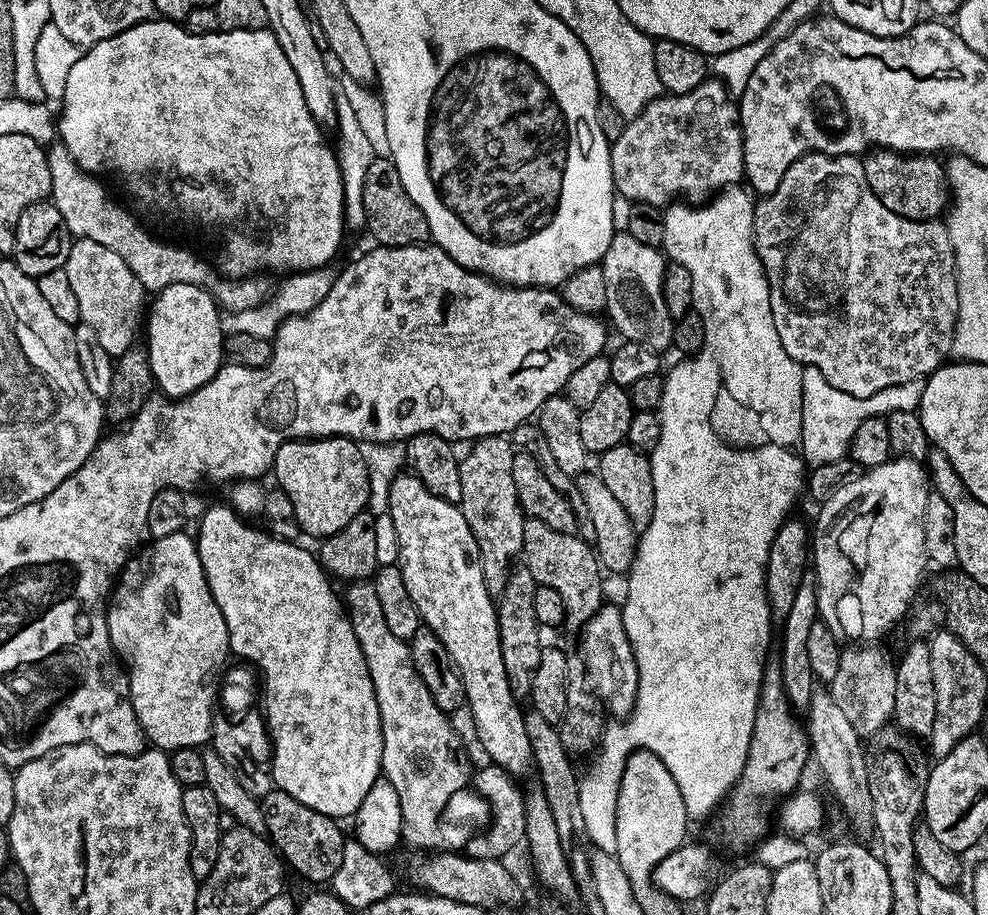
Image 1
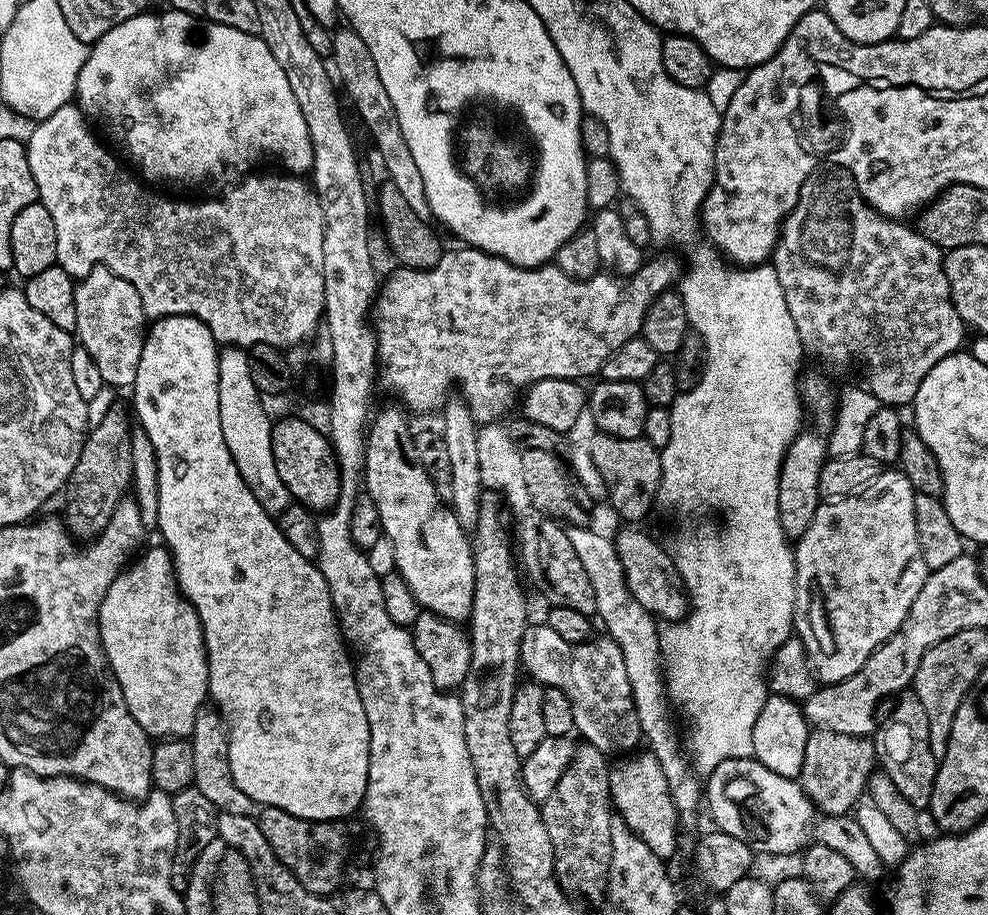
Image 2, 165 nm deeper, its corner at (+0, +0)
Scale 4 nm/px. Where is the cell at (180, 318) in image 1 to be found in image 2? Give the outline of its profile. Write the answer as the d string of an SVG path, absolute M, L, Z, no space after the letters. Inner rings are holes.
M164 316L160 320L152 320L150 327L147 329L144 337L144 345L142 346L142 362L138 362L138 378L134 378L130 395L132 395L132 404L136 407L135 419L138 426L142 430L146 430L146 434L150 438L150 442L156 451L156 461L158 462L158 522L156 528L162 539L163 547L168 549L168 553L172 556L172 570L176 574L176 585L180 587L180 592L194 606L194 610L198 614L198 618L202 622L202 634L204 635L204 645L206 646L206 658L208 659L208 700L216 703L219 715L222 717L223 723L226 725L228 733L228 757L230 758L230 774L234 778L234 782L238 786L238 790L242 790L242 794L246 794L246 798L250 798L258 806L266 808L277 808L278 810L286 810L286 814L294 814L298 818L306 818L307 820L335 820L343 821L343 816L352 816L361 811L364 795L366 794L366 782L370 774L370 722L366 718L366 710L362 706L362 698L358 694L358 686L356 685L356 669L354 667L353 657L350 655L350 649L344 639L344 633L340 631L340 619L336 616L334 610L334 602L330 598L330 586L326 586L326 578L322 578L319 567L313 561L302 558L302 554L298 554L298 550L294 550L294 546L290 546L290 542L286 542L286 538L282 538L282 530L279 523L266 510L262 510L262 506L258 502L258 498L254 498L254 494L250 494L250 486L246 486L246 482L242 478L242 474L238 474L238 466L234 466L234 458L230 458L230 446L226 446L226 438L222 438L222 422L220 421L220 399L218 398L218 390L220 389L222 378L218 374L220 353L214 334L210 334L210 330L206 326L206 322L202 322L193 316Z

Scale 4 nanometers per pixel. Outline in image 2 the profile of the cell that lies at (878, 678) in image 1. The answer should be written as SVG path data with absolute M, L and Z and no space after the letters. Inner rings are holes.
M825 731L819 735L820 745L817 748L815 739L809 738L806 742L806 758L802 762L798 783L823 815L842 816L861 799L869 777L877 767L876 745L862 736Z

